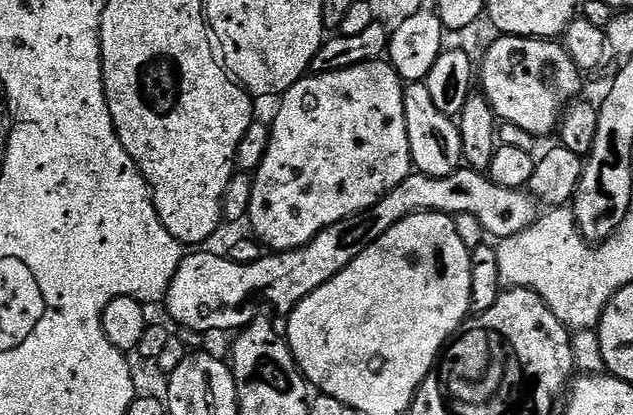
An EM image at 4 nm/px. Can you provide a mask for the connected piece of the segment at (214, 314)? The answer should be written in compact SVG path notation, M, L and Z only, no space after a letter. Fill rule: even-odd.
M460 169L440 179L412 173L377 205L325 229L296 251L267 253L253 264L237 264L229 258L214 256L205 249L196 250L199 251L196 255L184 254L165 296L167 311L172 319L170 322L180 323L187 331L235 333L266 315L286 317L299 302L309 297L309 293L313 293L313 289L337 277L341 269L357 261L369 245L385 237L385 233L389 233L389 229L405 217L420 213L452 217L472 215L481 221L488 236L495 235L496 240L501 240L533 225L537 218L535 207L536 200L526 190L498 187L486 174L470 169Z

